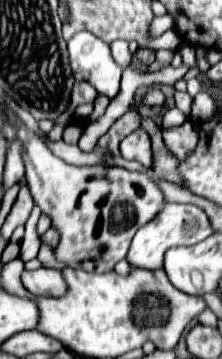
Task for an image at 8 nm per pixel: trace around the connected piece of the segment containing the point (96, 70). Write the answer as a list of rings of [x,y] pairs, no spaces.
[[[77,32],[67,42],[73,76],[87,80],[99,94],[115,98],[119,92],[119,80],[123,68],[119,68],[111,56],[109,44],[101,42],[95,34]]]

